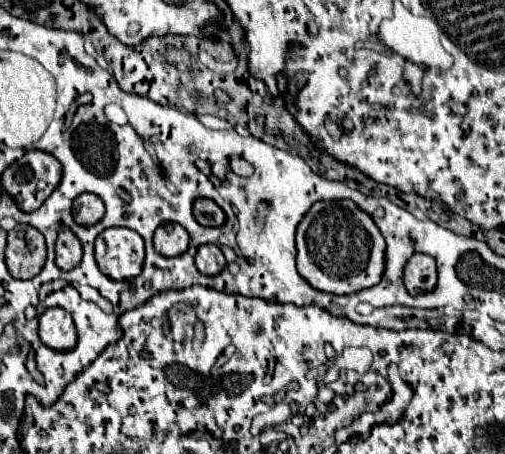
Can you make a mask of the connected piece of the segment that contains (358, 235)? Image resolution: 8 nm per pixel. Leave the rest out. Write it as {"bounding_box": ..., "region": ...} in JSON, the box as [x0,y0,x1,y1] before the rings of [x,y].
{"bounding_box":[297,201,385,295],"region":[[[319,201],[315,203],[309,213],[303,217],[303,221],[297,227],[297,271],[299,275],[315,289],[333,293],[333,295],[347,295],[355,293],[367,287],[373,287],[381,281],[385,263],[385,239],[379,233],[373,219],[359,211],[353,201]]]}

